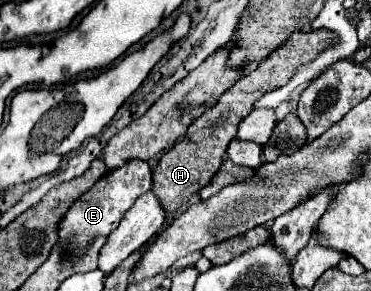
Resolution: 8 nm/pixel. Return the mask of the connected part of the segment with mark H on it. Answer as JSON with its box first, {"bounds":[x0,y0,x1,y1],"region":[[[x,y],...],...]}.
{"bounds":[151,28,337,220],"region":[[[327,28],[309,30],[309,32],[307,30],[295,32],[283,46],[279,46],[265,60],[261,60],[249,74],[243,76],[243,80],[239,80],[235,86],[231,86],[219,98],[219,102],[213,108],[209,108],[205,114],[201,114],[189,126],[189,130],[185,134],[185,140],[177,142],[171,150],[167,150],[159,158],[157,168],[153,170],[151,192],[159,198],[161,208],[165,210],[165,220],[169,220],[183,204],[189,202],[189,198],[193,194],[197,194],[203,186],[209,184],[209,180],[215,176],[221,162],[225,160],[227,146],[235,138],[235,132],[237,132],[237,126],[239,126],[241,118],[245,118],[253,110],[253,104],[263,94],[285,86],[293,78],[293,74],[299,70],[299,66],[305,66],[305,64],[313,62],[335,40],[337,40],[335,32],[331,32]]]}

